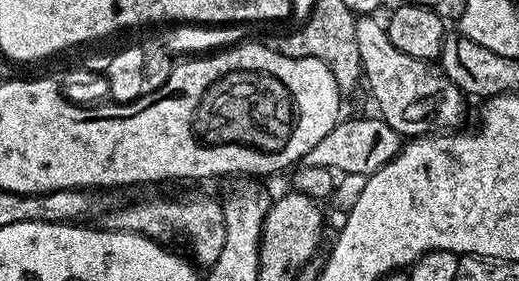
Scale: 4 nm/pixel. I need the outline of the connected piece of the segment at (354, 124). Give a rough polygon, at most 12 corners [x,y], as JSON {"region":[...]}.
{"region":[[378,116],[347,118],[305,162],[366,176],[398,156],[401,136]]}

